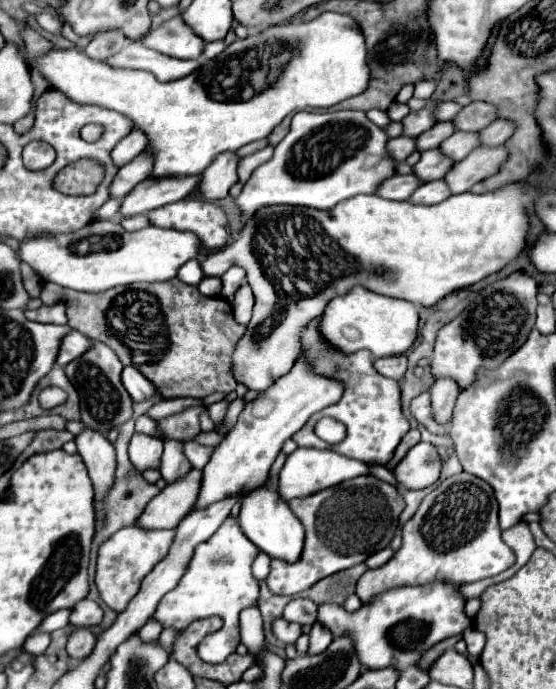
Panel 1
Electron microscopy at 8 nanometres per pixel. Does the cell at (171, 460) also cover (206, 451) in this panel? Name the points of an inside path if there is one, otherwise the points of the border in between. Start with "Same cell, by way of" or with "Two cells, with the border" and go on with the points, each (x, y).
Two cells, with the border (183, 441), (183, 453), (186, 455), (186, 458), (190, 460), (193, 467)

